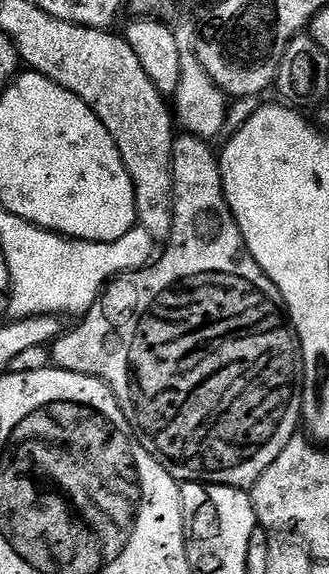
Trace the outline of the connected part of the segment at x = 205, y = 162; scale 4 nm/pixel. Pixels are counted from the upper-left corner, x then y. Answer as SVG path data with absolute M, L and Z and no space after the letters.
M182 133L180 137L173 143L173 207L175 208L175 220L173 221L173 231L169 237L165 250L160 251L159 257L152 264L145 267L144 270L130 270L127 274L118 274L116 278L110 281L109 285L101 291L101 295L97 298L97 302L87 311L80 319L81 322L77 327L66 329L65 333L52 343L51 346L51 362L58 370L66 370L67 372L75 372L76 374L86 374L92 378L101 378L111 388L111 392L115 396L115 400L119 400L119 404L123 408L123 412L127 416L127 420L131 424L131 428L135 432L135 436L139 440L139 444L143 444L143 448L147 448L147 452L151 452L151 456L155 456L155 460L159 460L159 464L163 464L170 476L176 478L178 483L187 482L203 482L210 486L236 486L238 488L251 488L259 480L259 476L263 476L265 469L271 464L271 460L275 460L275 456L279 456L279 452L283 452L283 448L287 448L287 444L298 433L299 427L302 425L301 420L301 388L305 381L305 365L301 359L301 342L297 338L297 331L292 325L277 326L277 317L282 317L283 303L281 301L281 293L277 285L263 272L263 268L259 268L259 264L251 256L251 252L247 248L247 244L243 240L243 236L237 227L235 216L229 210L229 205L225 199L223 192L223 180L221 179L221 163L215 150L212 150L210 143L203 138L197 138L194 134Z

